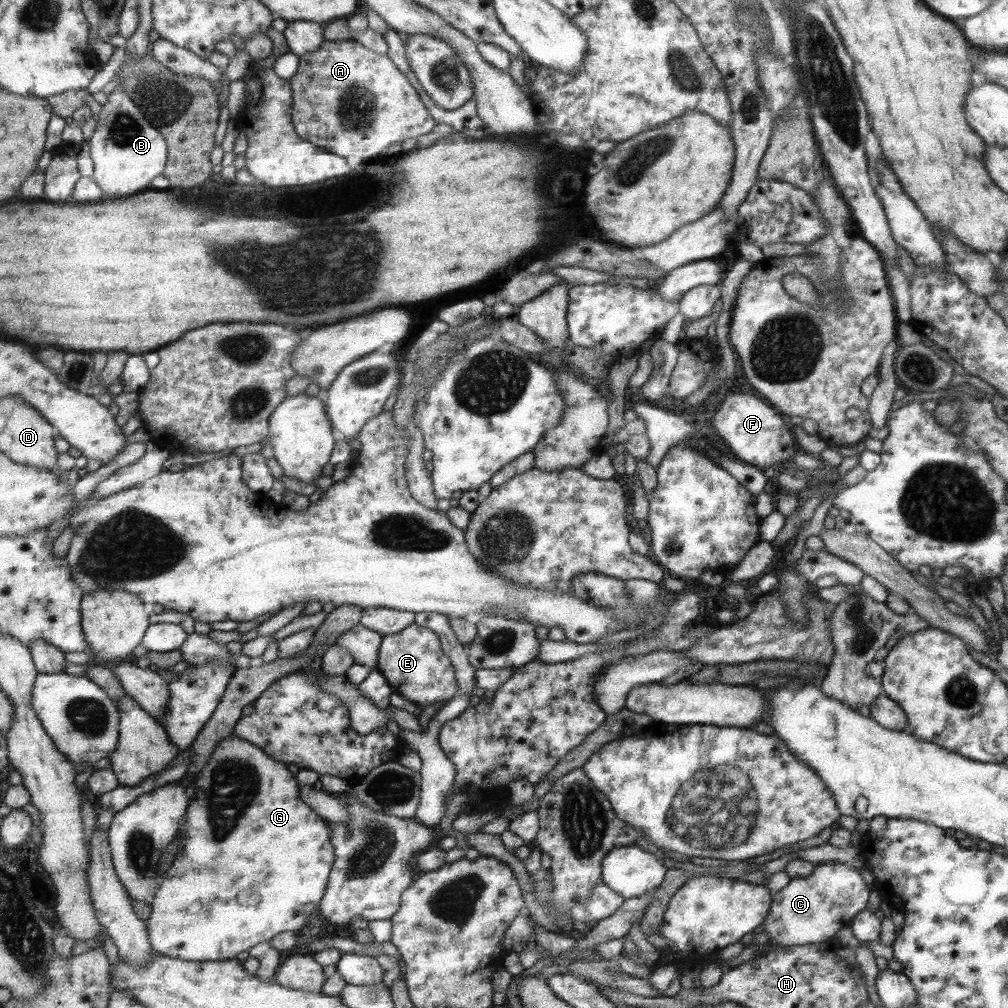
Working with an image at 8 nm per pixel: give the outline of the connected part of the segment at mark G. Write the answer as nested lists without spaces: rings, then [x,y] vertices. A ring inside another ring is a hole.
[[[233,734],[216,748],[197,779],[195,798],[188,806],[183,827],[177,836],[180,851],[176,861],[183,874],[165,874],[150,903],[152,910],[146,923],[154,950],[191,962],[233,960],[281,932],[302,932],[303,926],[308,924],[307,916],[315,910],[315,904],[325,892],[334,860],[334,847],[330,843],[327,822],[302,801],[300,788],[287,764],[271,758],[265,750],[248,740]],[[191,835],[215,840],[217,854],[211,866],[215,870],[197,870],[197,874],[187,874],[189,862],[180,856],[185,852]],[[243,892],[253,896],[257,894],[257,904],[241,904],[239,896]]]

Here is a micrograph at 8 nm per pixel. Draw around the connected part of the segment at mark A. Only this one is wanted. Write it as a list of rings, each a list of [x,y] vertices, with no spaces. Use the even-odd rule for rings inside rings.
[[[350,38],[324,40],[317,50],[303,54],[300,59],[299,72],[290,78],[294,90],[292,117],[298,133],[329,154],[341,155],[341,158],[359,156],[361,160],[382,158],[381,152],[389,144],[427,134],[436,125],[415,86],[386,54],[379,54]]]

